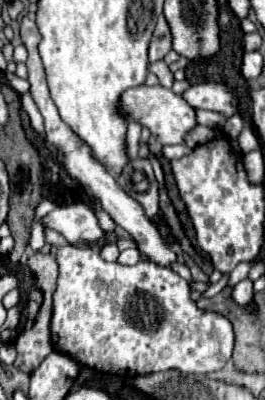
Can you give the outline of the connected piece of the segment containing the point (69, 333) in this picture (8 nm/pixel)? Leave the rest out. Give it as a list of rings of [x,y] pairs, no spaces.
[[[45,230],[45,242],[51,246],[51,252],[57,258],[57,266],[59,266],[59,278],[57,278],[57,290],[53,294],[53,318],[51,318],[51,340],[53,344],[61,350],[67,352],[71,356],[75,356],[81,364],[95,368],[98,372],[109,372],[117,376],[141,376],[141,374],[153,374],[153,372],[167,372],[167,370],[179,370],[179,372],[187,372],[187,374],[211,374],[221,370],[227,360],[231,358],[231,350],[233,350],[233,330],[231,330],[231,322],[215,312],[203,312],[195,306],[195,302],[191,300],[191,292],[189,292],[189,284],[187,280],[183,280],[179,274],[175,274],[169,268],[163,268],[159,264],[153,262],[139,262],[135,266],[121,266],[121,264],[111,264],[105,262],[99,252],[95,248],[77,248],[73,244],[67,242],[67,238],[55,230]]]

